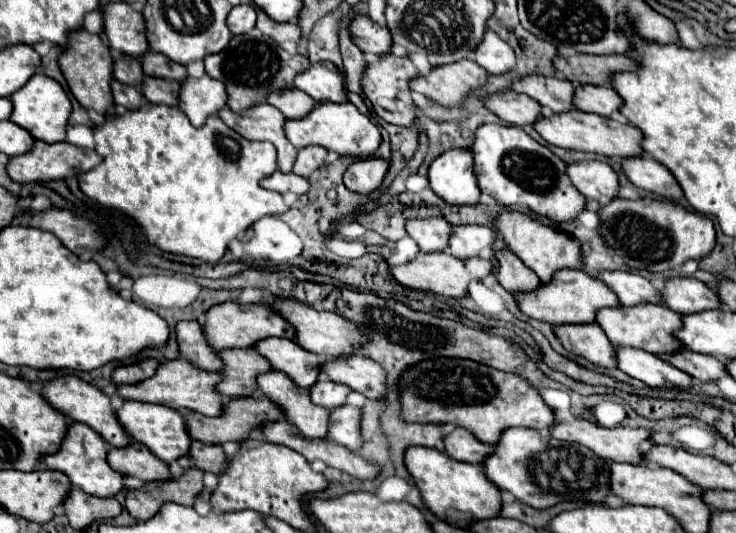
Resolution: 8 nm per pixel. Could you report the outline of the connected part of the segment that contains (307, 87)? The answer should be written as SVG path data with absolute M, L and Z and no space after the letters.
M331 62L311 64L303 74L295 76L295 88L309 94L315 102L331 100L345 102L347 90L343 86L343 76Z

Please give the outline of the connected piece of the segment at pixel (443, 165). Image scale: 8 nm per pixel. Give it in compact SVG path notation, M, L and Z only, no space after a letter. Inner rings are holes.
M447 150L429 166L429 186L447 204L479 204L481 190L475 182L469 150Z

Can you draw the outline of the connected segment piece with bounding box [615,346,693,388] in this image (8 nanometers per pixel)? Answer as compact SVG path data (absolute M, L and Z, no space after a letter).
M615 346L615 362L619 370L629 374L631 378L645 382L651 388L659 388L659 386L691 388L693 384L689 374L673 368L661 358L655 358L655 354L649 354L639 348Z

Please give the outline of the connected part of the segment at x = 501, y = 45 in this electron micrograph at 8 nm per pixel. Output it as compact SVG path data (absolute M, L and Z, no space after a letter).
M485 30L483 42L475 48L475 62L489 74L503 74L515 68L515 52L497 34Z

